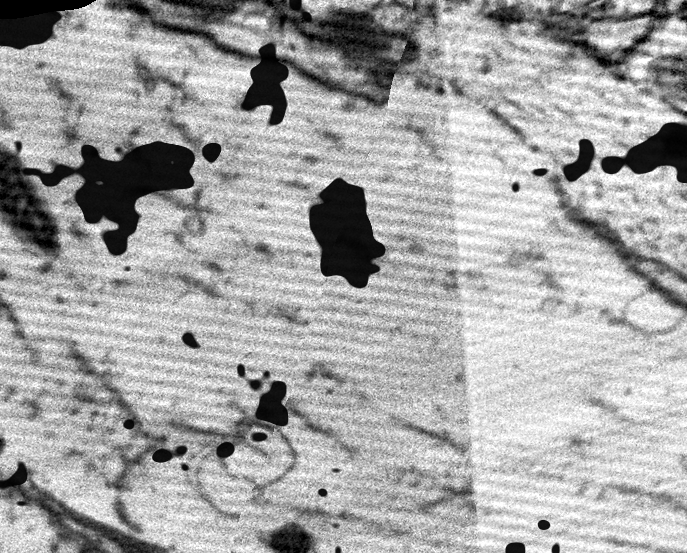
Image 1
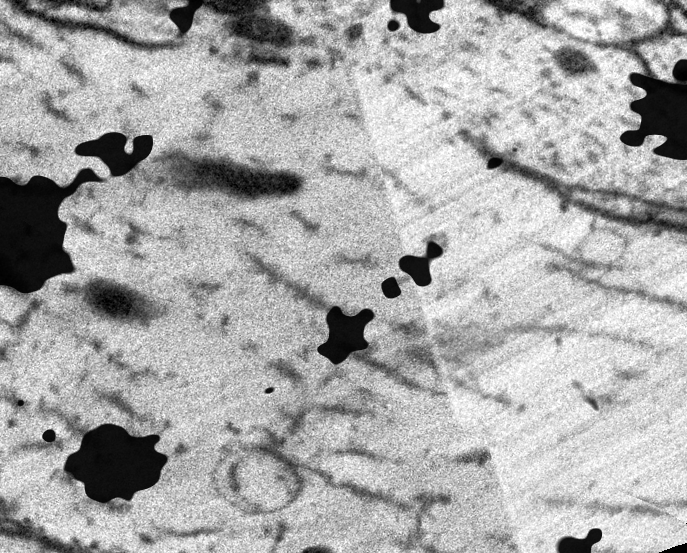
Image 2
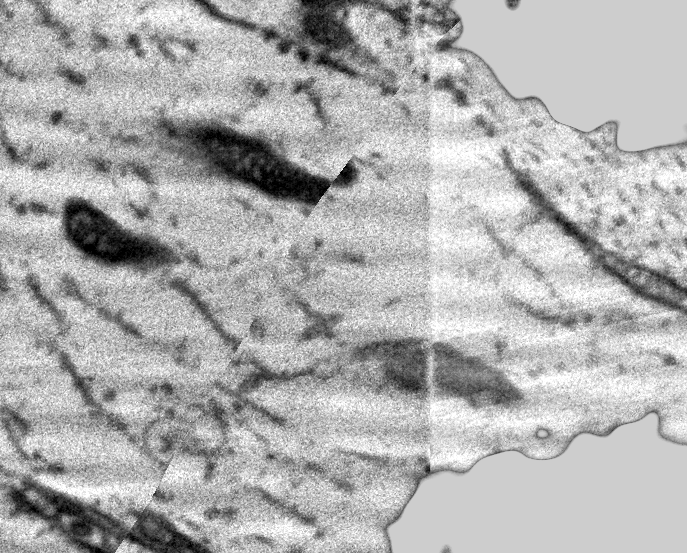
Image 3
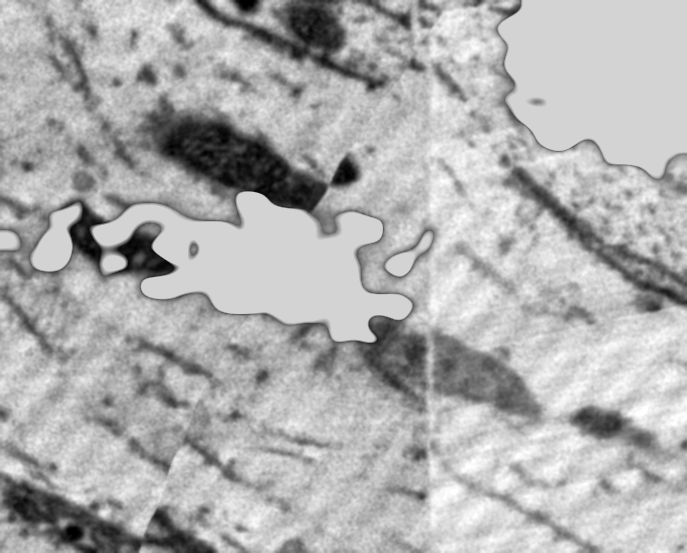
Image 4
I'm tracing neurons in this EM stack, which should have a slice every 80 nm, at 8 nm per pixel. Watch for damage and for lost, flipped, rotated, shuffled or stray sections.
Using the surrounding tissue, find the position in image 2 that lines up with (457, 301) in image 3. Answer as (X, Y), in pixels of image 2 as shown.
(440, 274)

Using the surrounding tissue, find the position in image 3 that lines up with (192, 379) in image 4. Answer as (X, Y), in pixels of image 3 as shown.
(192, 375)

